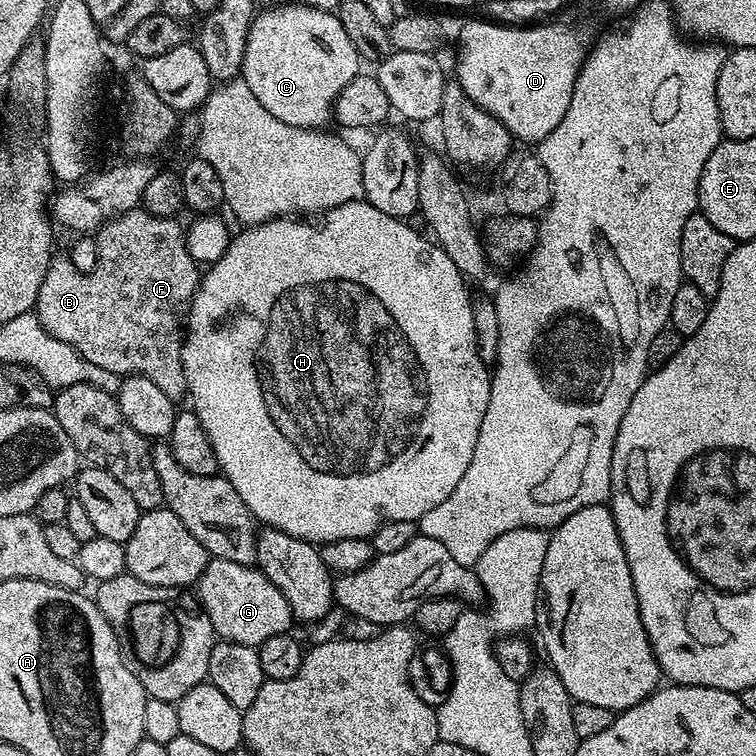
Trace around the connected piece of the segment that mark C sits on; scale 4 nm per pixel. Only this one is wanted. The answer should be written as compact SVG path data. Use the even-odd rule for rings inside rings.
M300 2L300 4L284 4L281 8L268 8L261 11L259 14L253 16L252 24L248 27L248 41L246 42L246 50L242 58L242 66L240 67L240 76L242 81L250 88L254 94L254 98L258 100L274 116L274 118L281 119L282 122L289 123L292 126L323 129L324 123L327 120L331 121L334 116L334 108L336 97L342 94L342 90L348 83L361 75L362 68L360 68L360 60L362 61L362 53L354 46L354 42L350 42L350 34L346 34L346 30L342 30L342 22L337 18L335 11L325 10L323 8L312 8L307 2Z

